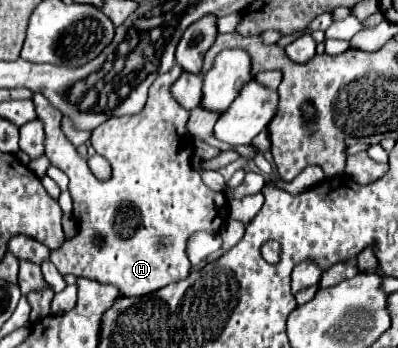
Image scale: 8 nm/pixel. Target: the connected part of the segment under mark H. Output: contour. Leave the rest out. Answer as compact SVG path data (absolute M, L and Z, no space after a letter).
M174 64L174 68L172 68L170 72L158 76L158 78L154 80L154 84L150 86L146 108L144 108L138 116L110 118L110 120L106 120L104 124L100 124L98 128L92 130L92 146L94 146L94 150L96 150L100 156L104 156L104 158L110 162L110 166L112 166L112 176L110 176L110 180L104 180L104 182L98 180L96 176L92 176L92 172L87 164L87 159L81 157L78 152L76 152L76 147L74 147L62 132L61 120L63 115L60 114L60 110L54 108L42 94L34 94L34 96L32 96L36 114L38 114L38 118L42 120L44 125L45 155L49 159L50 164L54 164L56 168L60 168L60 170L70 178L70 196L72 196L72 202L74 202L74 212L72 212L72 214L74 214L74 218L76 218L76 222L78 222L78 228L80 228L76 238L72 238L70 242L64 242L62 248L58 248L58 250L54 250L54 252L50 254L50 261L58 268L58 272L62 272L62 274L74 274L74 276L78 276L78 278L90 278L90 280L96 280L96 282L102 282L102 284L118 284L118 288L122 288L122 294L124 294L124 296L146 296L146 294L152 294L152 292L156 292L156 290L172 284L172 282L180 282L180 280L184 280L184 278L190 274L190 262L188 262L188 256L186 256L186 240L188 240L194 232L198 232L198 230L220 230L220 226L224 224L224 220L226 220L226 198L224 198L222 192L212 192L212 190L202 182L200 174L192 168L194 142L192 142L190 132L186 130L188 110L182 108L182 106L176 102L176 98L172 96L172 92L170 92L174 80L178 80L182 72L184 72L184 68L182 68L180 64Z

